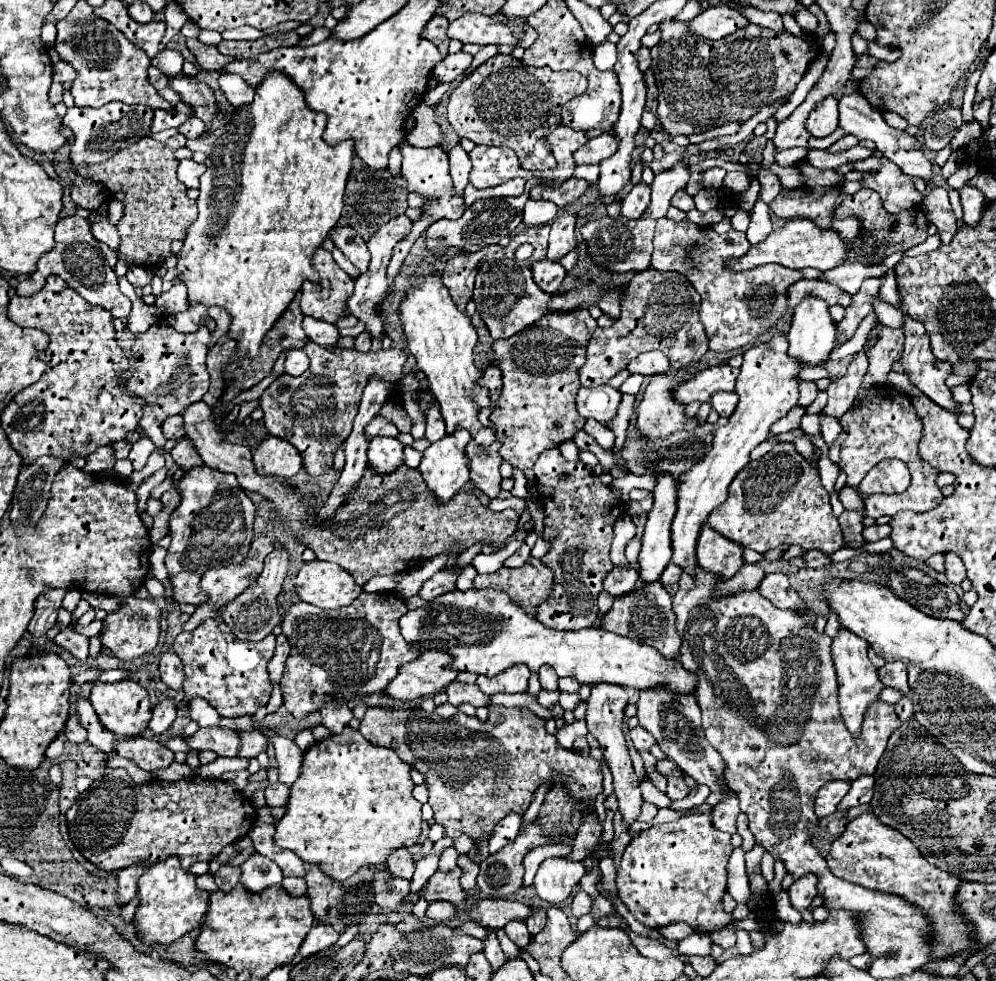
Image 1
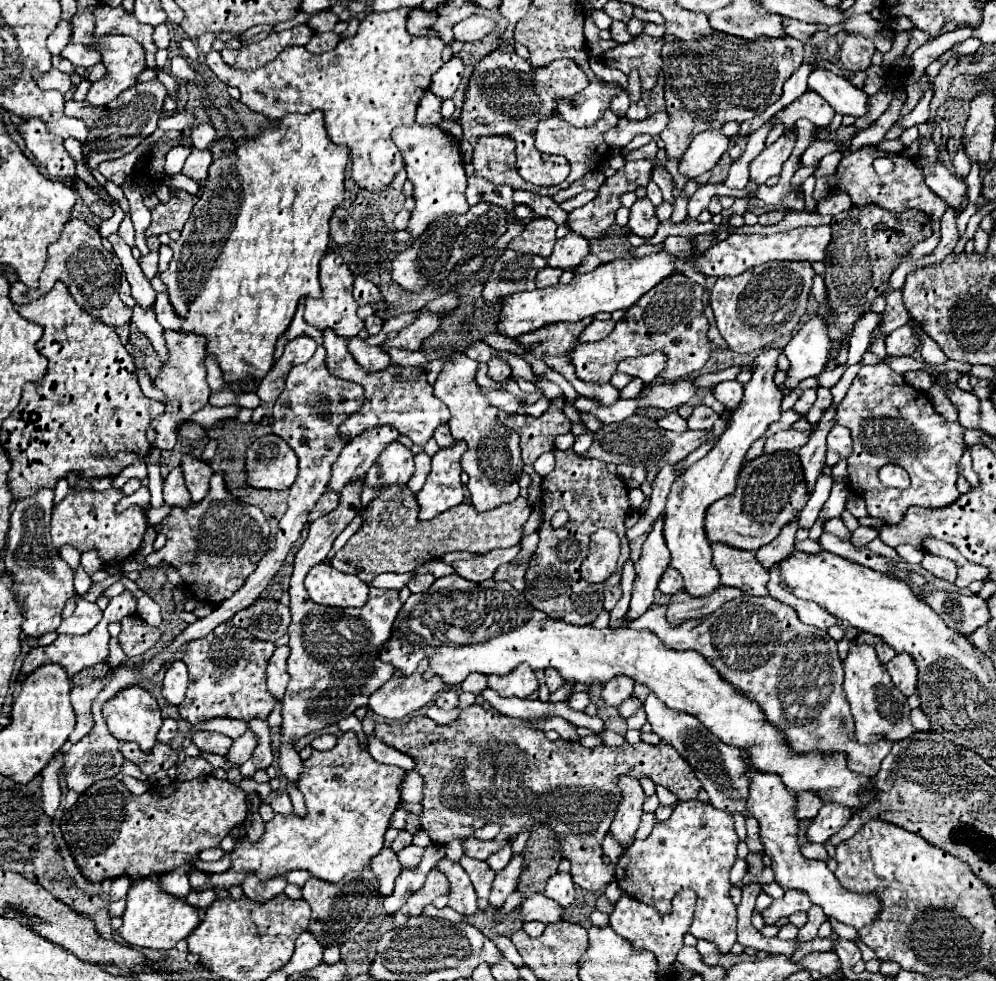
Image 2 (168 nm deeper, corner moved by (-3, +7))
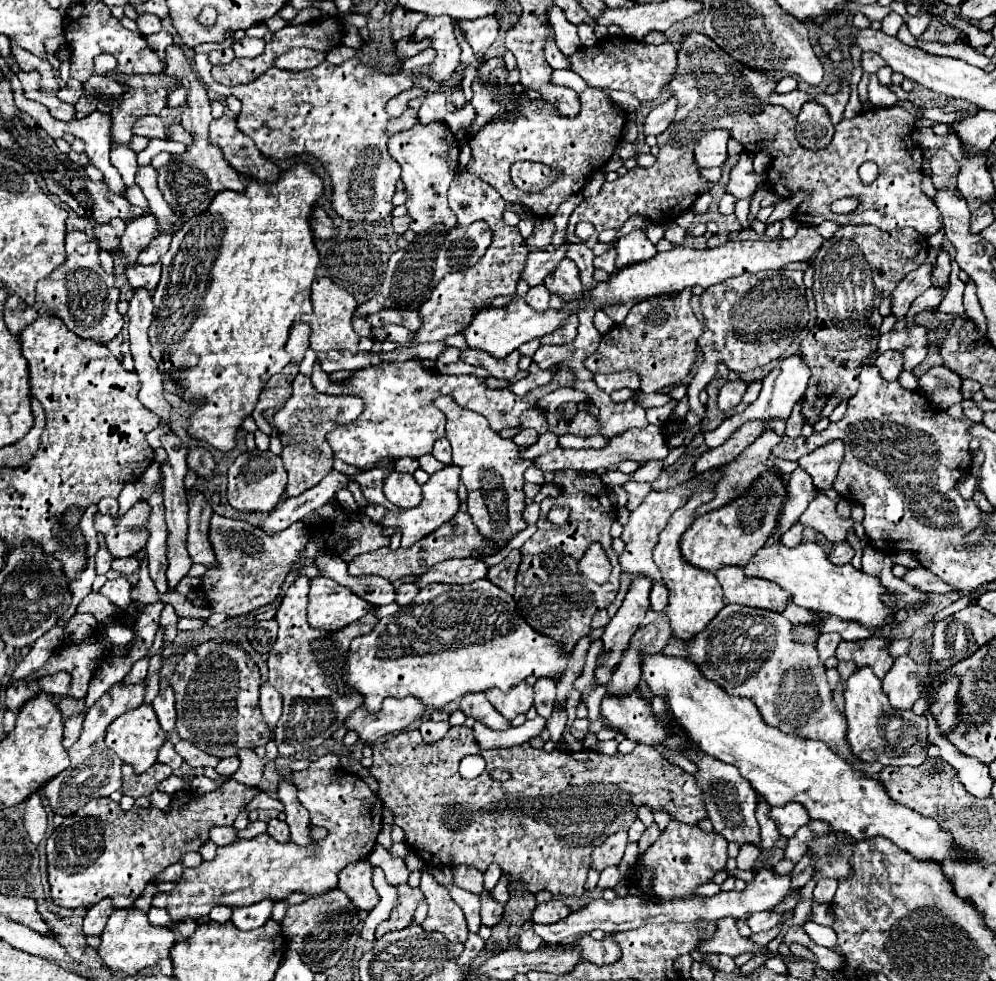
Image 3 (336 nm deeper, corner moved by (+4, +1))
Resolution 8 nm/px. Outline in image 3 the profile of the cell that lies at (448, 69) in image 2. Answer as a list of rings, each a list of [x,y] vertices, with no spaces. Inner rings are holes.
[[[441,90],[427,92],[427,96],[423,98],[423,104],[419,108],[419,122],[431,124],[431,122],[437,122],[437,120],[445,120],[445,116],[447,116],[445,100],[447,100],[447,94],[441,92]]]

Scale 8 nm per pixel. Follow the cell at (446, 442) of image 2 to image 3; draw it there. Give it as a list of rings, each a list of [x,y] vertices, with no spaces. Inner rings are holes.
[[[439,438],[433,446],[433,452],[431,452],[439,462],[443,464],[451,464],[451,446],[449,446],[449,440],[447,438]]]

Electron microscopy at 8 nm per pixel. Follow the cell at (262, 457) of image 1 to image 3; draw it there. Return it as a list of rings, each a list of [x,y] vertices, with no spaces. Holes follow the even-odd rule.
[[[259,448],[243,452],[231,464],[227,478],[229,478],[229,488],[227,488],[229,504],[237,510],[243,510],[243,512],[269,512],[269,510],[273,510],[275,504],[281,500],[283,490],[287,486],[287,474],[285,474],[285,466],[281,462],[281,456],[273,454],[271,450],[259,450]]]

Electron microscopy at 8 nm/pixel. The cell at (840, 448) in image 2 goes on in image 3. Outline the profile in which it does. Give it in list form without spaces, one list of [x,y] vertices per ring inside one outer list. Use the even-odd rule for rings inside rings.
[[[833,440],[815,448],[811,454],[799,458],[799,466],[813,478],[813,484],[819,490],[829,490],[841,466],[841,458],[843,458],[841,440]]]

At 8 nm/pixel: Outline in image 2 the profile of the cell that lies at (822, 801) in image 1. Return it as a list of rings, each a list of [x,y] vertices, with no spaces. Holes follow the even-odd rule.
[[[814,792],[796,794],[796,812],[794,812],[794,816],[796,816],[798,820],[814,818],[820,808],[822,808],[822,800],[820,800]]]

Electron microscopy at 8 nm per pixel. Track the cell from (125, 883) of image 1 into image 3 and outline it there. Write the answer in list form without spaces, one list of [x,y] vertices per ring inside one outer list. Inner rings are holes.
[[[107,898],[97,902],[97,906],[91,906],[85,920],[83,920],[83,932],[87,936],[89,934],[101,934],[101,930],[105,928],[105,922],[111,916],[111,912],[113,912],[113,904]]]

